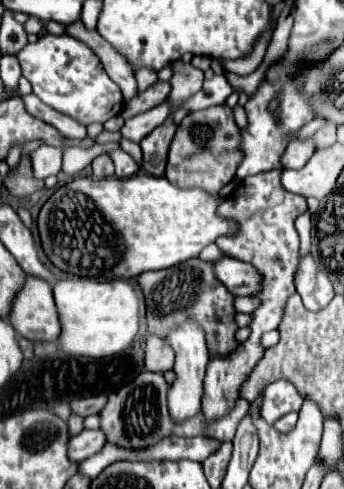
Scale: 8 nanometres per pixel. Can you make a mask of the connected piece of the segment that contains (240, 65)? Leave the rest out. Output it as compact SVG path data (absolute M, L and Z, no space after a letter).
M265 32L265 34L255 42L253 52L251 52L249 56L239 58L239 60L223 60L223 58L219 58L219 62L221 62L224 70L237 72L237 74L249 74L249 72L253 72L253 70L261 64L263 56L265 56L265 50L267 50L267 46L269 46L269 40L271 40L271 32Z

